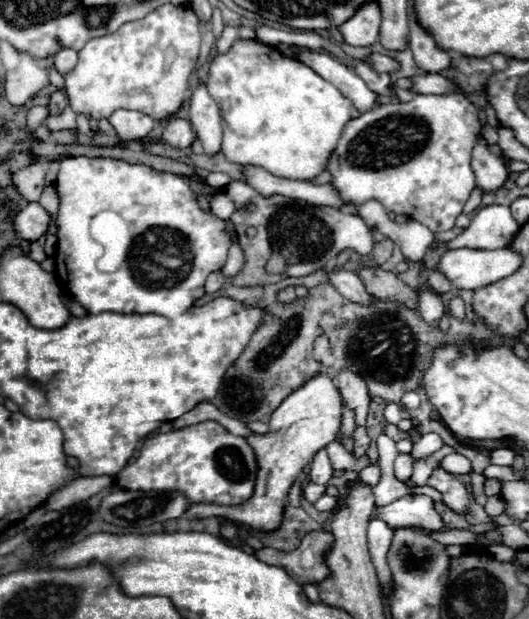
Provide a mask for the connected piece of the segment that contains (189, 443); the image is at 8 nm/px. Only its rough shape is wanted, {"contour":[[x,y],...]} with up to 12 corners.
{"contour":[[207,420],[149,436],[115,484],[239,506],[257,458]]}

